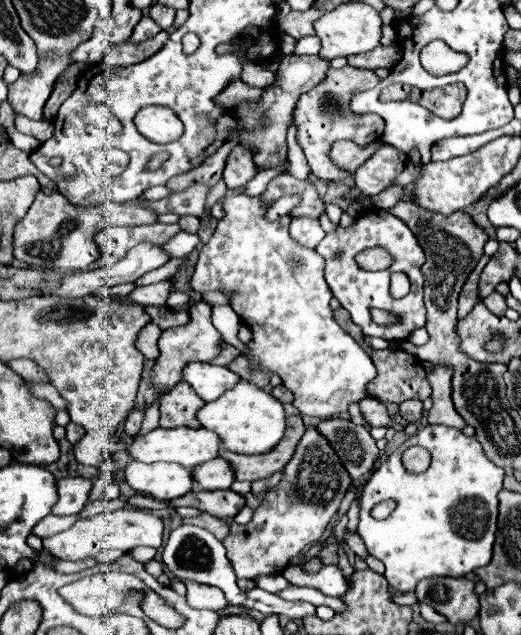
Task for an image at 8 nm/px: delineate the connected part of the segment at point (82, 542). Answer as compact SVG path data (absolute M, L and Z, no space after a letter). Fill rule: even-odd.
M128 508L128 510L116 510L108 514L98 514L94 518L78 520L68 530L54 534L52 538L44 540L44 546L52 552L52 556L60 560L84 560L88 556L98 556L104 548L116 548L122 552L130 552L136 546L162 546L162 520L146 510Z

